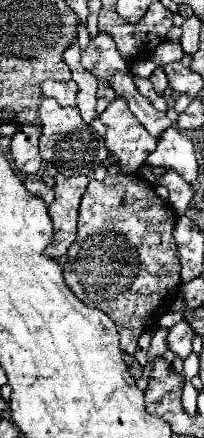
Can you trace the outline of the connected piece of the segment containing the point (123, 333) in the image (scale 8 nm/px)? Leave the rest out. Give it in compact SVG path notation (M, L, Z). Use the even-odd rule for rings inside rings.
M116 164L108 168L106 180L90 180L80 202L78 238L68 248L68 260L64 264L64 280L68 288L88 306L102 310L112 318L120 334L120 348L128 354L136 352L142 332L152 328L160 316L164 316L180 292L180 256L176 240L172 236L176 224L176 212L172 206L156 196L154 186L138 174L122 174Z

